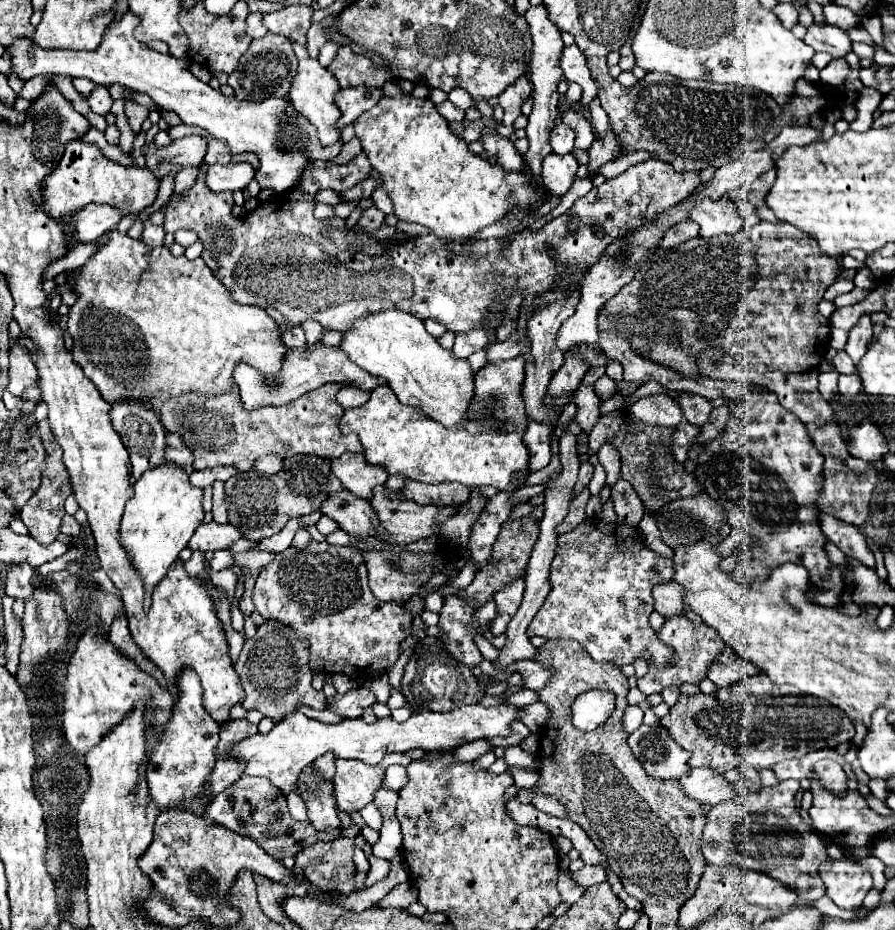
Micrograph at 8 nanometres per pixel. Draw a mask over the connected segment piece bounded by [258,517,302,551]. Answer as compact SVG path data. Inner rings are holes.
M294 517L290 523L286 523L286 527L280 533L276 533L276 535L272 535L268 539L262 539L262 543L260 543L258 549L286 551L286 547L290 547L290 543L292 543L292 539L294 539L294 535L296 535L296 531L300 527L302 527L302 521L298 517Z

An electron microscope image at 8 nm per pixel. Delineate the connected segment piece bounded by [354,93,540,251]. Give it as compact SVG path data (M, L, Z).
M406 93L394 97L382 95L376 107L362 113L354 121L354 129L372 169L378 171L382 185L394 203L394 215L402 221L428 227L454 251L460 251L460 245L476 235L482 227L500 221L512 203L520 207L540 203L540 191L534 187L534 183L530 183L530 175L506 173L500 165L490 165L486 159L470 153L468 143L450 131L446 119L436 111L436 105L430 99L416 99Z

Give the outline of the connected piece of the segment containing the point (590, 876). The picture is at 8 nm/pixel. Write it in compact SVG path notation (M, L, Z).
M584 865L584 867L582 867L580 871L576 871L572 877L574 877L574 881L576 881L578 885L584 885L584 887L590 887L590 885L608 881L608 877L606 877L606 867L602 867L602 865Z

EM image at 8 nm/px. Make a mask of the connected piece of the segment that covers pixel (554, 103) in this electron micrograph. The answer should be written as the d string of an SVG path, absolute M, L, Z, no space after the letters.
M544 3L534 5L526 11L526 21L530 25L530 35L534 41L534 51L532 51L532 61L530 61L530 81L532 81L532 97L534 97L534 109L528 115L528 125L526 125L526 137L530 141L530 147L524 155L524 163L530 167L532 173L532 181L540 183L542 177L542 159L546 155L552 153L550 147L550 131L556 125L556 117L558 117L558 81L562 79L562 69L558 65L558 59L562 55L564 43L560 39L560 29L548 19L548 9Z

